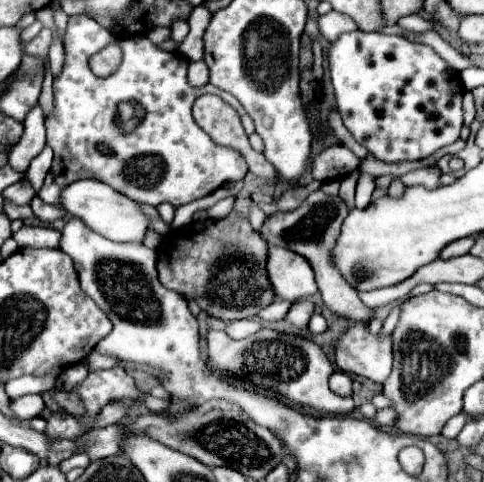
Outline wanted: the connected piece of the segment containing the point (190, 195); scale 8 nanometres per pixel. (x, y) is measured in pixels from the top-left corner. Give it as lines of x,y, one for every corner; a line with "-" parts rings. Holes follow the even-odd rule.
70,16
66,26
66,36
64,36
64,66
62,66
62,72
54,78
54,110
46,118
46,144
54,150
54,160
38,196
46,204
62,208
60,194
68,184
82,178
94,178
98,182
112,186
116,192
140,204
160,206
168,202
172,206
182,206
212,194
224,182
242,180
248,172
248,166
242,154
232,148
218,148
218,144
214,144
208,138
208,134
204,134
204,130
192,118
192,104
204,92
222,96
238,112
242,112
242,104
232,94
218,90
212,84
206,84
204,88
192,88
186,80
188,58
176,52
158,50
144,36
138,40
120,40
118,46
122,48
122,54
124,54
120,68
108,78
94,76
88,66
90,56
100,52
104,46
112,44
114,40
116,38
106,28
102,28
96,20
88,16
-
120,102
136,102
144,110
144,118
128,134
124,134
116,124
116,112

